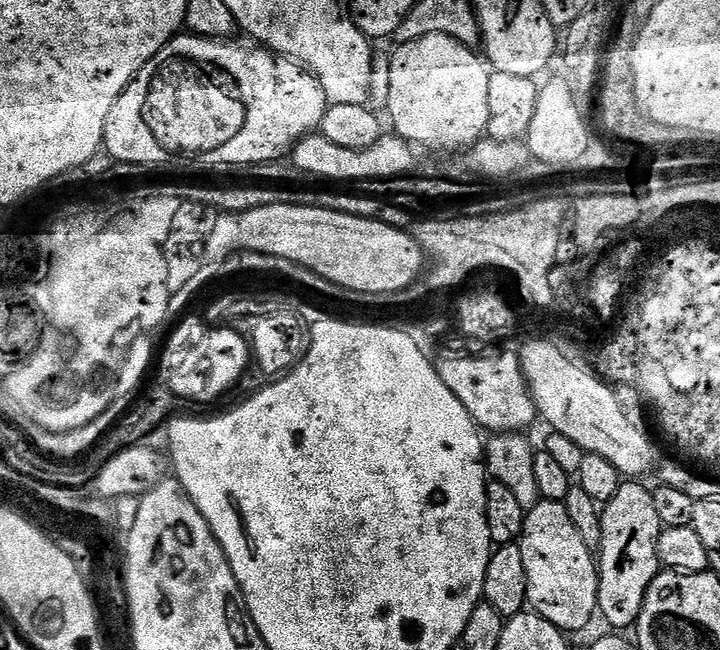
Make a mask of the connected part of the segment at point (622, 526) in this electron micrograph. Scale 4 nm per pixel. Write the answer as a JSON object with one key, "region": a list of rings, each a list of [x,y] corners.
{"region":[[[640,482],[621,483],[618,494],[600,513],[602,526],[602,542],[598,549],[598,586],[599,615],[612,630],[628,630],[635,625],[649,586],[659,576],[662,565],[658,558],[658,538],[662,525],[658,518],[658,510],[654,510],[654,498],[649,489],[644,489]]]}

